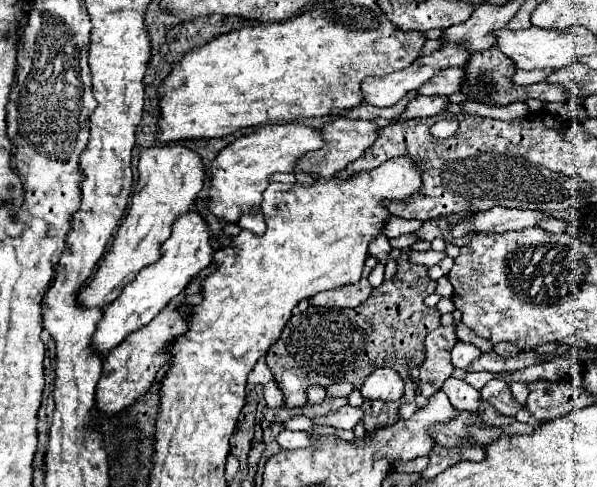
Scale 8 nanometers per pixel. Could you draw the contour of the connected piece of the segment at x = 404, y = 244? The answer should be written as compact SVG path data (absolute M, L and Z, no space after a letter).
M401 234L401 236L397 236L397 238L391 238L391 246L405 250L405 248L411 248L413 244L417 244L419 240L421 240L421 238L419 238L417 234Z

